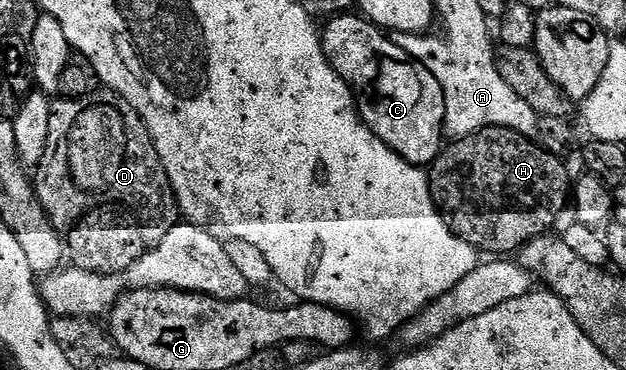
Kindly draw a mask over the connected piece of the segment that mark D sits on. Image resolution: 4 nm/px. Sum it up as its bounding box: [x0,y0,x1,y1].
[33,89,180,241]

